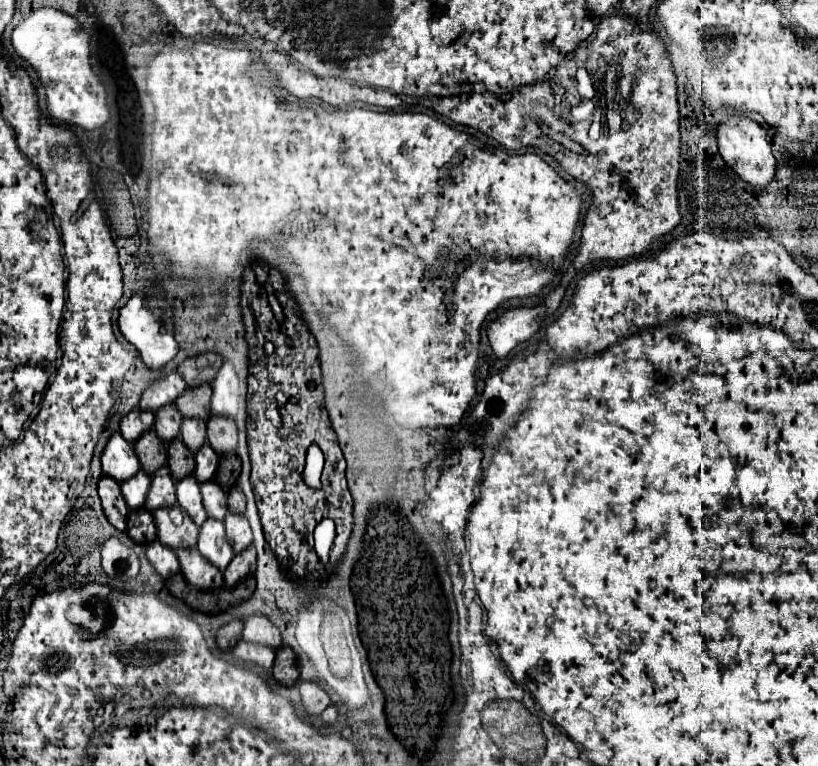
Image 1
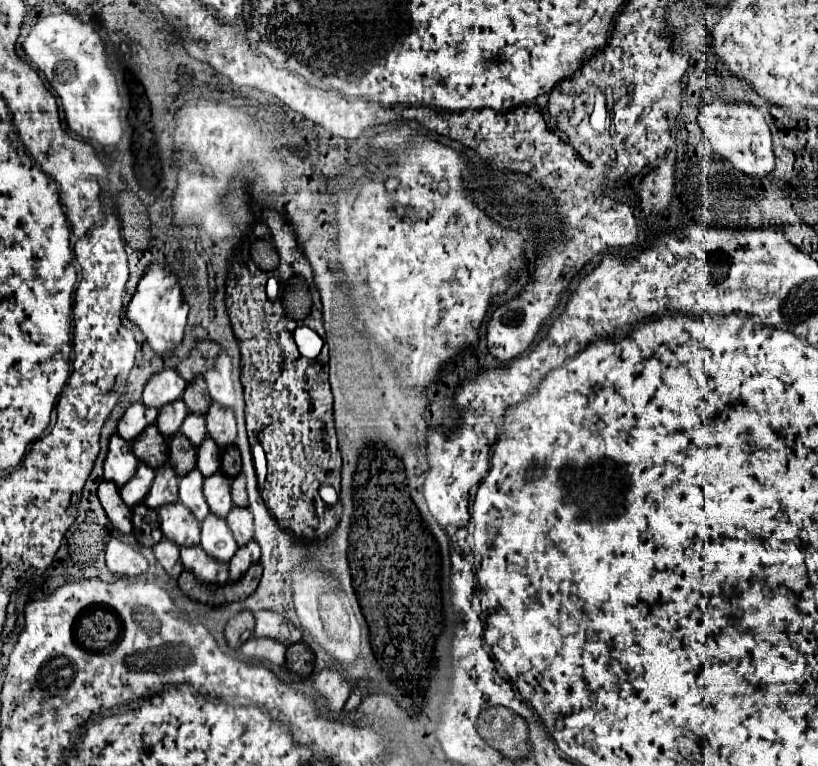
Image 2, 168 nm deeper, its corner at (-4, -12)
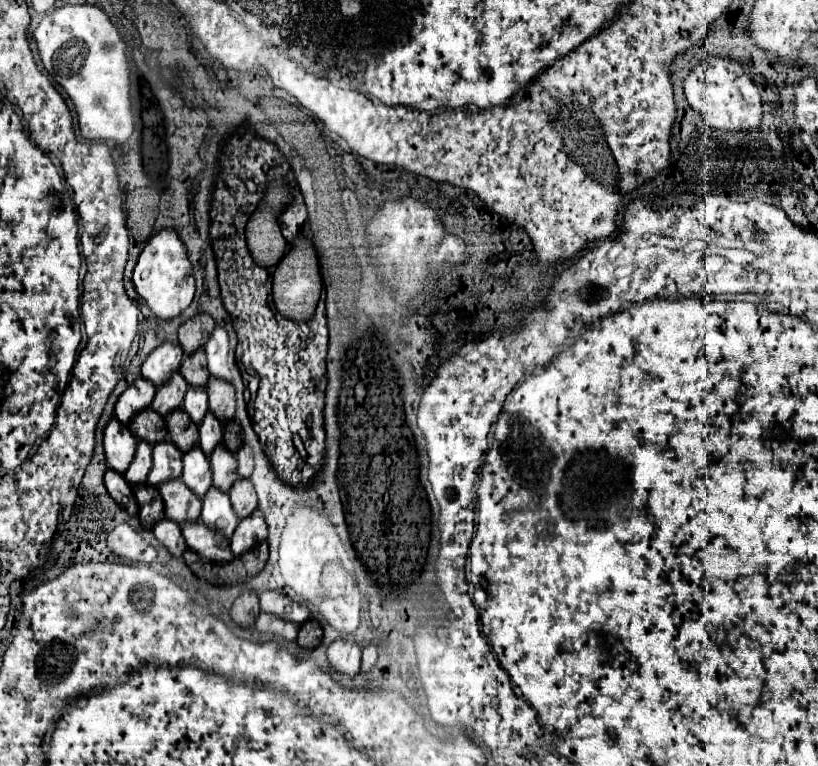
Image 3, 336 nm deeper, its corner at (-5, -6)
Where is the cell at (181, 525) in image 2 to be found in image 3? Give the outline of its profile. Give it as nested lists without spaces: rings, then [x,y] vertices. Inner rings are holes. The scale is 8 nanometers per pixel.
[[[181,478],[167,480],[159,486],[161,496],[165,500],[165,516],[169,520],[175,520],[179,524],[185,524],[185,520],[197,520],[203,508],[203,500],[193,494]]]

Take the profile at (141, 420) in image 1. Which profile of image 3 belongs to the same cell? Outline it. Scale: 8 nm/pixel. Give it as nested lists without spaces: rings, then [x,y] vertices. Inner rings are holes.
[[[139,376],[139,380],[135,380],[117,400],[115,404],[115,416],[127,424],[127,420],[131,420],[131,416],[135,416],[137,412],[141,412],[145,406],[151,404],[153,396],[155,396],[155,384],[151,384],[149,380],[145,380],[143,376]]]

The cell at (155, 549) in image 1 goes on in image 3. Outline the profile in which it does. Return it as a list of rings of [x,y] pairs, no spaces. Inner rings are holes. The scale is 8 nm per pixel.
[[[163,518],[159,524],[155,524],[153,532],[155,532],[157,540],[161,544],[165,544],[173,556],[181,556],[185,552],[187,544],[185,544],[185,538],[181,534],[181,526],[175,524],[173,520]]]

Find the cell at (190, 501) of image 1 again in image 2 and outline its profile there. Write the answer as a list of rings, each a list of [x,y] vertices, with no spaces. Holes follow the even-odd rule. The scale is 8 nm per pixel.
[[[194,468],[190,474],[180,478],[180,502],[190,508],[190,512],[196,516],[198,522],[204,522],[204,518],[210,514],[206,498],[202,494],[204,476],[198,468]]]

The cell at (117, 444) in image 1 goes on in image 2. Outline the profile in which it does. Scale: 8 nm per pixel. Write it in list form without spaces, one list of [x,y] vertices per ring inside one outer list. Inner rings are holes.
[[[114,434],[110,438],[110,450],[104,460],[104,480],[114,482],[118,488],[122,488],[130,478],[134,478],[138,464],[140,462],[134,458],[130,450],[130,442]]]

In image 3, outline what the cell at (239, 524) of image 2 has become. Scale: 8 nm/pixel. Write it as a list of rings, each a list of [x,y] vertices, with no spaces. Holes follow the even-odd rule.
[[[239,478],[229,490],[233,508],[239,518],[247,518],[257,508],[257,492],[249,478]]]

